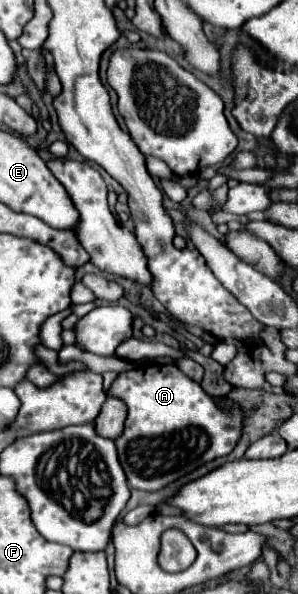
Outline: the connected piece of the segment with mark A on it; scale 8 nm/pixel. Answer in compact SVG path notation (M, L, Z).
M148 363L120 373L108 393L122 397L128 405L126 425L116 439L116 447L118 461L130 487L160 491L200 465L228 455L240 439L240 409L230 403L230 413L220 411L214 397L210 397L200 383L186 377L176 365Z

